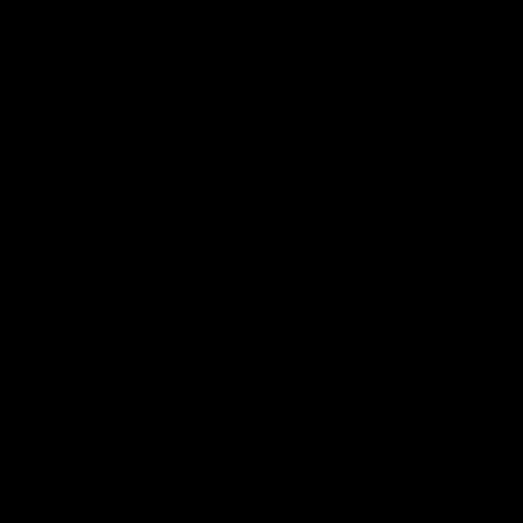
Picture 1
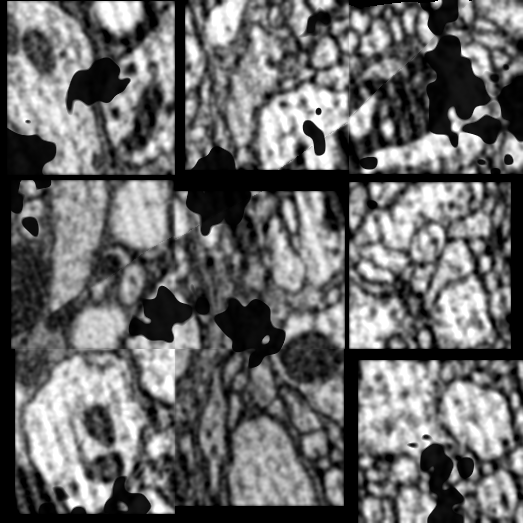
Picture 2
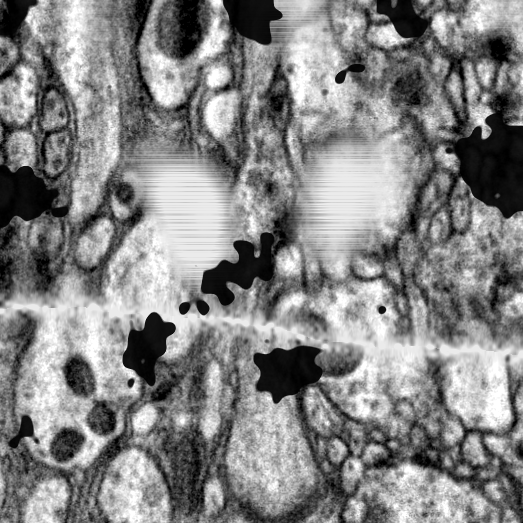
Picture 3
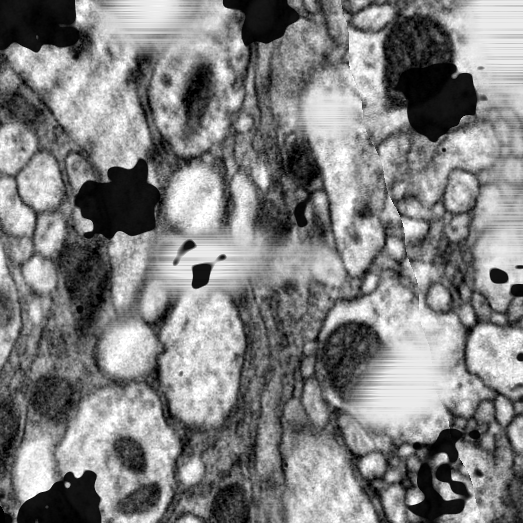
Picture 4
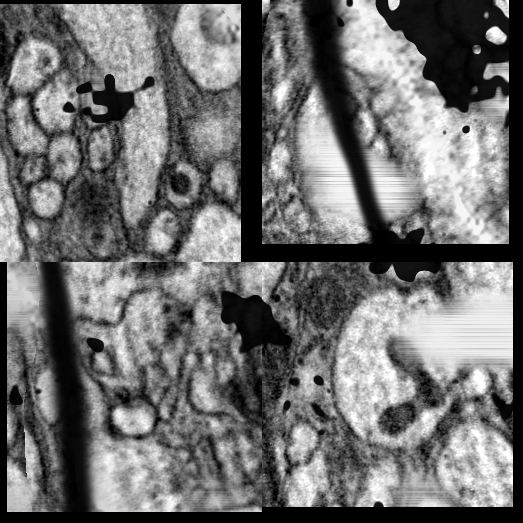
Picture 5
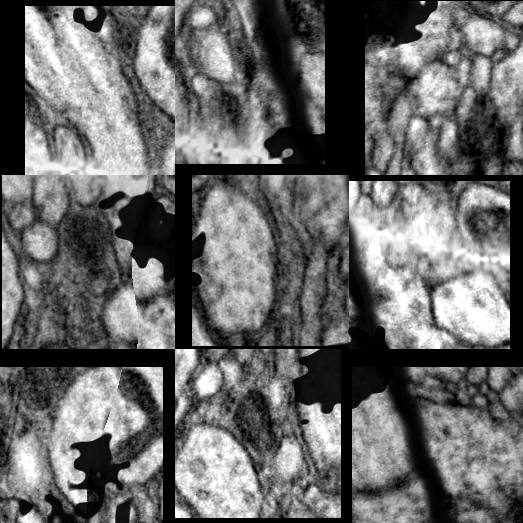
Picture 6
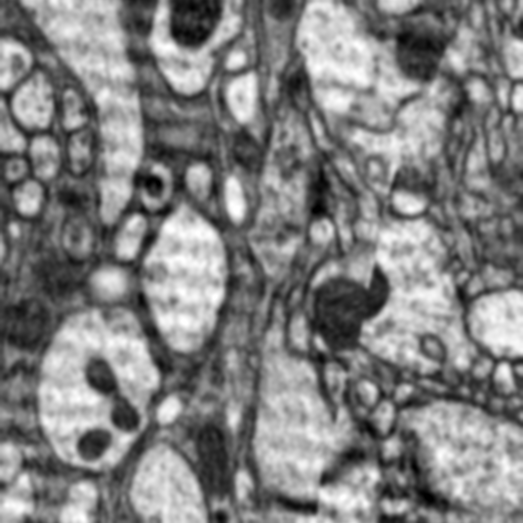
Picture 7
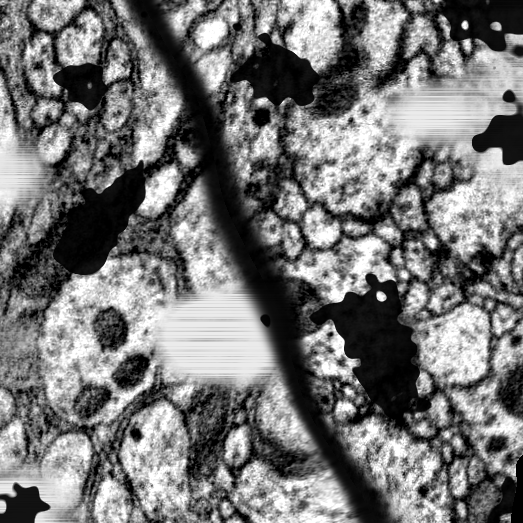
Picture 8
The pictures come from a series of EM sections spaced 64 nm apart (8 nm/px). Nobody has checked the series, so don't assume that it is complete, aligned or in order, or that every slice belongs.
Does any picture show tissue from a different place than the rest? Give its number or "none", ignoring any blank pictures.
none

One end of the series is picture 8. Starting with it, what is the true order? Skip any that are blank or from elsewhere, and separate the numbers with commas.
8, 3, 7, 5, 6, 4, 2

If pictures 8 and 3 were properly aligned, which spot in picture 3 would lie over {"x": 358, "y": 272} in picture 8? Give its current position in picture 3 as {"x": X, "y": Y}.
{"x": 366, "y": 316}

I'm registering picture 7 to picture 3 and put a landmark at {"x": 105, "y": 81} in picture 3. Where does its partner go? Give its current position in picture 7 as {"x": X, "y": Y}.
{"x": 122, "y": 75}

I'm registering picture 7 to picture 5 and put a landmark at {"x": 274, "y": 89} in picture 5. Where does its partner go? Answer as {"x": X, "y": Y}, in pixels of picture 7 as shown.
{"x": 228, "y": 421}

